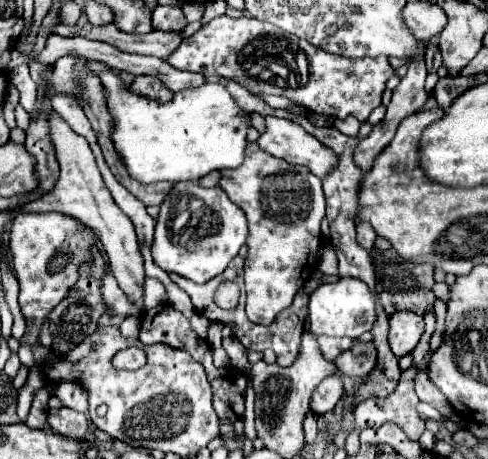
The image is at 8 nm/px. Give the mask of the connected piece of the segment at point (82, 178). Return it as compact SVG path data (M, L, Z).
M56 112L50 114L50 130L52 130L52 142L56 146L56 154L58 154L58 162L60 162L60 178L50 194L44 194L38 202L36 200L30 202L28 206L20 208L20 212L50 212L50 210L54 210L54 212L74 216L80 222L98 230L100 242L104 246L104 252L108 254L110 270L112 270L118 286L122 286L122 290L126 290L126 296L130 300L134 300L138 310L142 312L144 310L142 296L144 296L146 274L144 274L144 258L138 248L134 224L130 222L130 218L126 218L126 214L122 214L122 210L118 210L116 202L112 202L112 196L102 182L102 176L98 172L94 154L92 154L86 138L74 134L72 128Z

